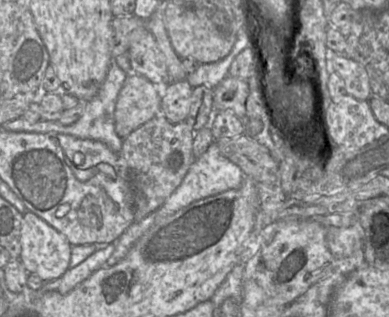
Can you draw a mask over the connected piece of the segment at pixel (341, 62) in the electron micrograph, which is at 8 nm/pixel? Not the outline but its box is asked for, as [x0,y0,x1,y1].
[331,51,372,101]

